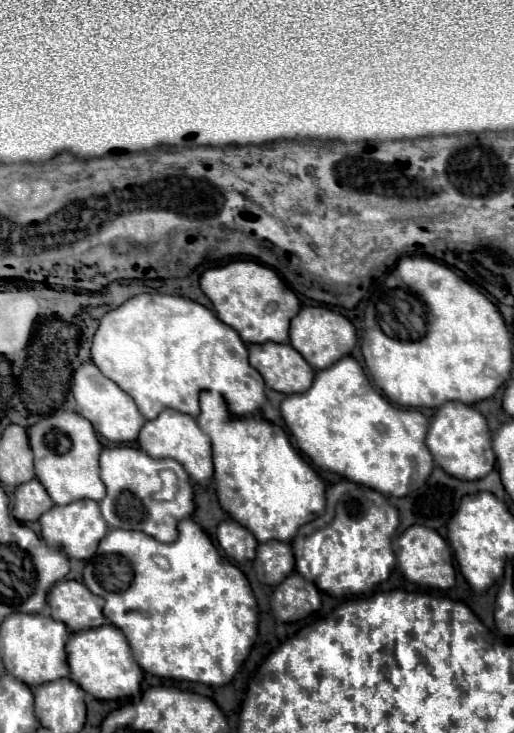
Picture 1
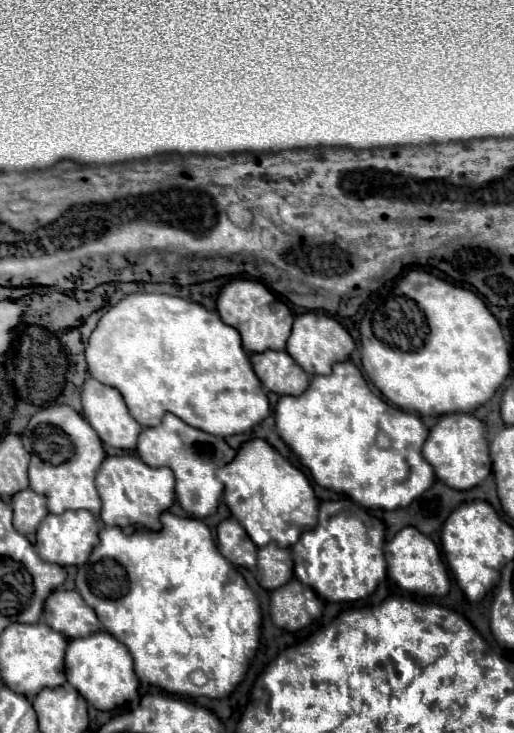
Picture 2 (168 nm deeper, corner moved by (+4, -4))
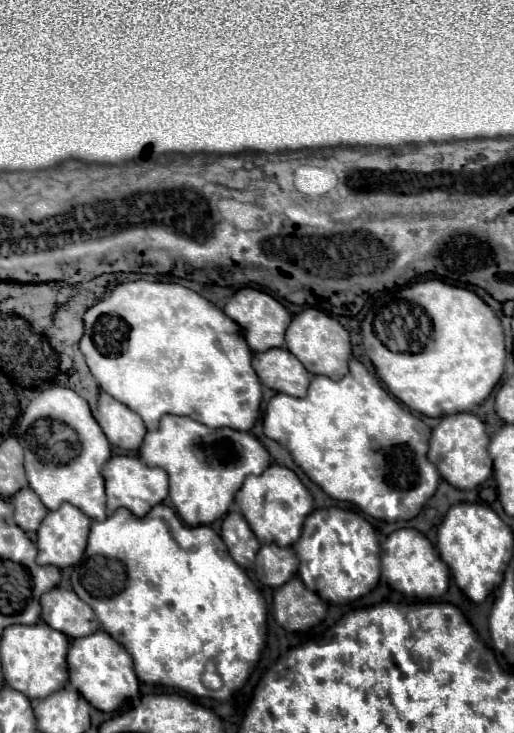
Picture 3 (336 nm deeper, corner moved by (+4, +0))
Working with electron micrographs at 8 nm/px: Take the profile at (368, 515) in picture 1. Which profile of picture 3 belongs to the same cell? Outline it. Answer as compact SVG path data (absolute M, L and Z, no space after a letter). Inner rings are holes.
M340 507L314 509L306 517L302 535L296 541L294 551L300 561L298 572L303 583L308 589L317 593L322 601L326 599L328 603L334 603L334 605L344 605L368 595L380 579L380 543L376 537L376 529L360 513L352 509L340 509Z

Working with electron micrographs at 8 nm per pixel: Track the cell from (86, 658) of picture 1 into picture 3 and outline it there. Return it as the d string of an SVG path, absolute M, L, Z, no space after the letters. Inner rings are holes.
M96 631L82 639L74 639L70 643L67 654L68 671L70 671L70 685L76 687L90 705L100 711L115 715L120 714L120 709L126 711L129 699L140 699L140 683L130 653L106 631Z

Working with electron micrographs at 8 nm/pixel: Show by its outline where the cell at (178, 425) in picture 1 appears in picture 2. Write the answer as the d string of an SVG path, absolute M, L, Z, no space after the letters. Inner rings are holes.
M166 413L158 427L142 429L138 437L138 455L150 467L170 467L176 477L176 497L180 507L196 517L204 519L218 511L220 497L224 493L224 483L216 477L216 469L228 465L236 457L236 449L232 449L224 437L210 435L196 427L190 427L182 419L172 413Z

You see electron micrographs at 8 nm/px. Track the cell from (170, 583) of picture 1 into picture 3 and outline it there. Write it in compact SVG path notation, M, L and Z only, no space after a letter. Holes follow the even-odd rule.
M156 505L142 519L136 517L134 513L126 511L126 509L118 509L106 521L94 521L92 527L90 527L86 553L84 553L82 561L74 567L74 571L70 575L70 583L72 583L72 589L76 591L76 595L94 609L94 613L96 613L98 621L102 623L104 631L110 633L118 643L122 643L126 647L126 651L130 651L130 655L134 659L134 670L138 679L144 681L144 683L150 683L150 685L176 687L176 689L180 689L188 695L196 695L196 697L208 695L216 701L226 701L226 699L230 699L230 695L236 689L240 689L246 683L246 679L248 679L252 667L256 665L256 661L260 657L260 651L264 647L266 603L264 603L264 597L260 595L258 587L254 591L254 583L244 573L244 569L238 567L238 563L234 563L234 559L230 559L230 553L226 551L226 545L222 543L222 539L218 537L218 533L214 529L210 529L208 525L186 527L186 523L182 523L182 519L178 519L178 515L168 505Z

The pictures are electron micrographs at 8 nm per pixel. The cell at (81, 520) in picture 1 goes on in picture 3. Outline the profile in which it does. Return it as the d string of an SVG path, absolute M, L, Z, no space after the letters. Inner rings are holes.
M64 503L58 511L50 511L38 529L38 541L36 541L38 557L36 557L36 561L40 565L56 565L60 569L76 565L78 559L82 559L84 549L86 549L90 523L92 521L78 507L74 507L70 503Z

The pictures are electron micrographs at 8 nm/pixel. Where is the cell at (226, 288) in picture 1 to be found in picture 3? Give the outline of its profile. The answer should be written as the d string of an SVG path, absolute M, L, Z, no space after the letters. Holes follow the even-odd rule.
M244 287L230 297L230 301L224 307L224 313L246 331L246 343L250 345L252 351L260 353L260 351L268 351L272 347L284 347L284 333L286 333L286 327L290 325L292 317L286 311L286 307L280 301L276 301L274 297L270 297L268 293L252 289L252 287Z

